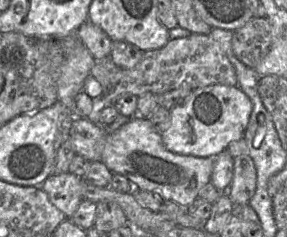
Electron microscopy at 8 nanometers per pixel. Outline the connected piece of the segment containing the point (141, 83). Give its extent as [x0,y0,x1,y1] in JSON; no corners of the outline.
[68,33,237,124]

